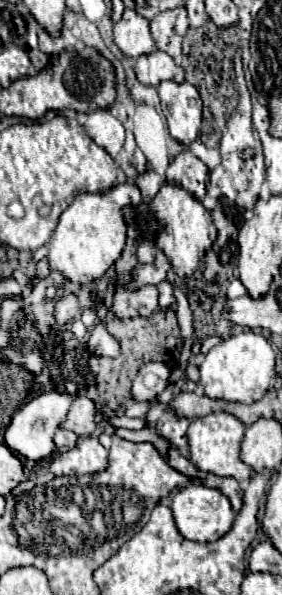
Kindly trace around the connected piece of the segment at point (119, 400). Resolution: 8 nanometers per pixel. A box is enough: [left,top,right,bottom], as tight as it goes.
[88,310,182,410]

